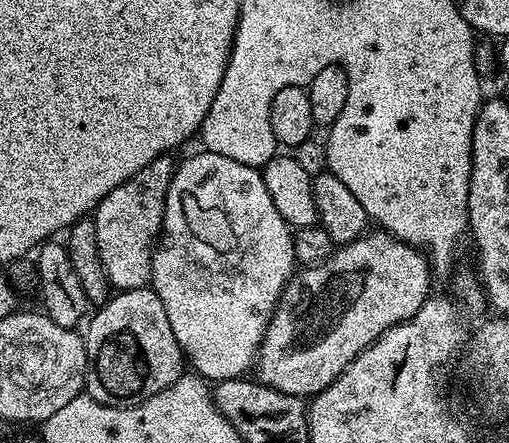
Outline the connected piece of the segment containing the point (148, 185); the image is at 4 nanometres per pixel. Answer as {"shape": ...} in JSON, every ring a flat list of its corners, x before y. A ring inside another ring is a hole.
{"shape":[[170,159,154,160,145,170,133,174,117,190,97,205,93,213,97,230,97,250,112,285,116,289,146,288,151,279,151,253,161,236,163,207,171,181]]}

